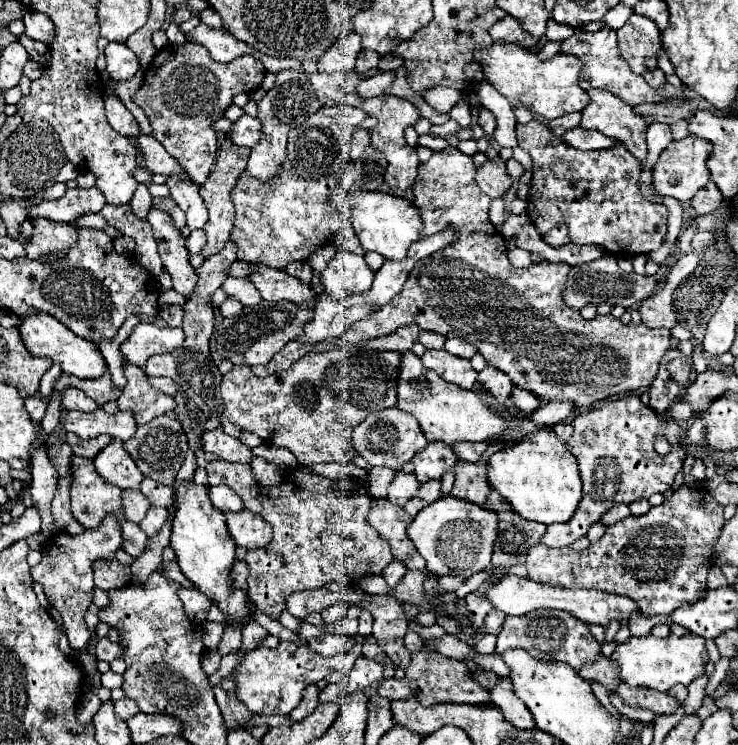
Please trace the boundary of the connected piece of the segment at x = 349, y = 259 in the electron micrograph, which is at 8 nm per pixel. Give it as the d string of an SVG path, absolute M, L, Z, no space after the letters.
M338 250L320 278L326 294L342 300L342 296L366 292L374 280L374 272L362 256Z

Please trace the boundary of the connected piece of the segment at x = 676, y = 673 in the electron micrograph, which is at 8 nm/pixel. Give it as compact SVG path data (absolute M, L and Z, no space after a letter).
M652 634L640 636L618 644L616 652L610 656L620 666L620 680L630 686L640 688L652 688L658 692L668 692L672 686L682 684L688 686L692 680L704 674L704 664L708 660L704 638L696 634L686 634L682 638L668 636L668 638L656 638Z

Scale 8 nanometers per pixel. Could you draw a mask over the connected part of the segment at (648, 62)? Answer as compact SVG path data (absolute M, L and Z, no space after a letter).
M632 14L628 22L616 30L620 56L628 62L634 74L644 74L656 68L656 52L660 50L660 32L652 20Z

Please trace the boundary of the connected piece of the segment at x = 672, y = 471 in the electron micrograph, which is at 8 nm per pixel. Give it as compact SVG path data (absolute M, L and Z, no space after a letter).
M638 396L606 400L594 410L580 412L572 420L572 426L574 434L568 440L568 450L578 460L584 496L582 504L578 504L578 512L574 512L566 524L550 524L546 528L540 542L548 548L570 546L574 540L586 536L588 528L596 524L614 504L632 504L634 500L668 492L686 460L686 452L680 442L682 430L674 420L668 420L666 424L672 450L666 456L658 456L654 450L654 436L660 430L660 420L652 408L640 402Z

